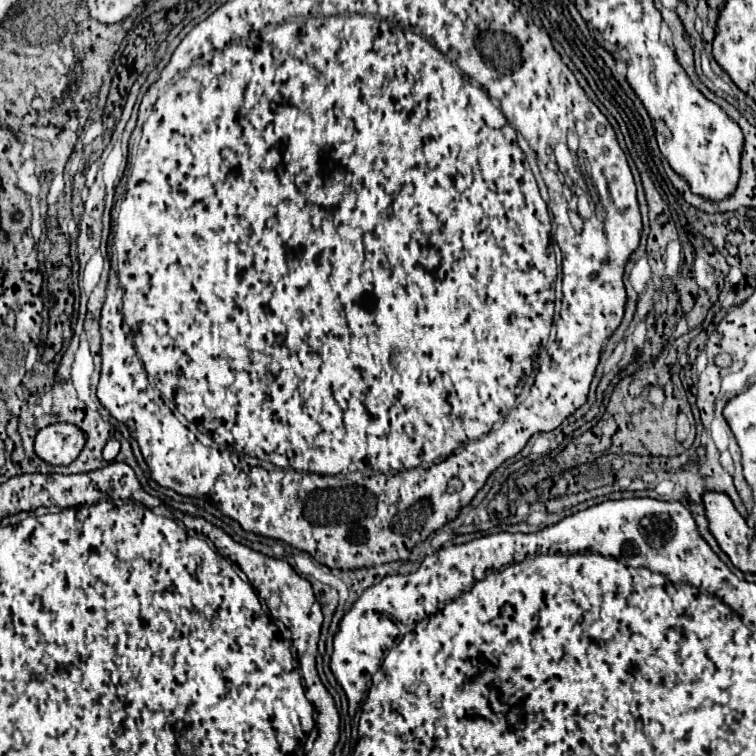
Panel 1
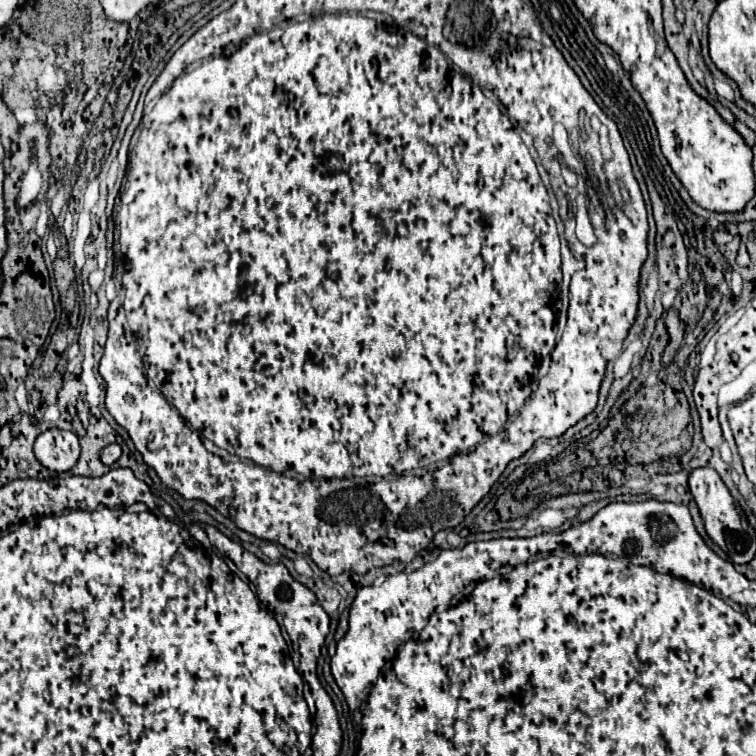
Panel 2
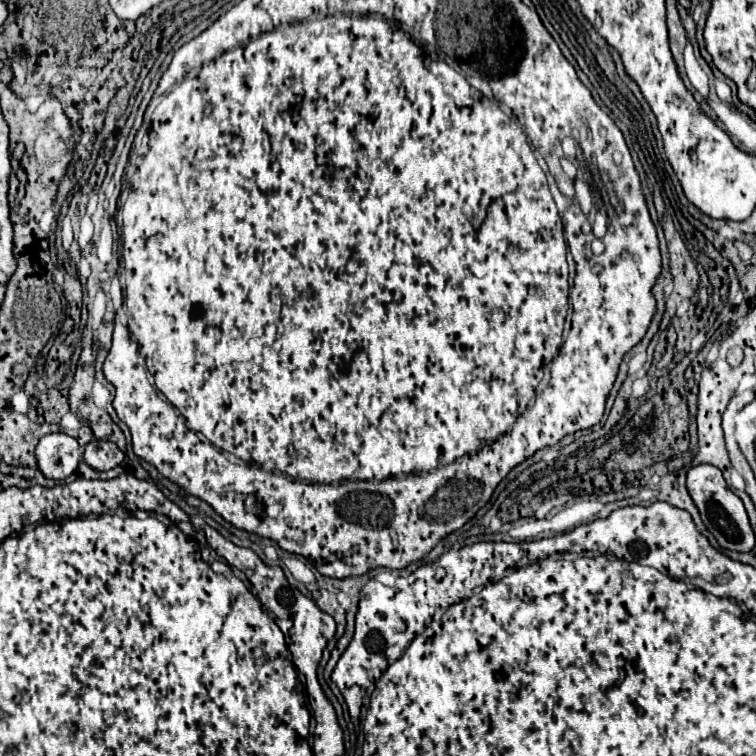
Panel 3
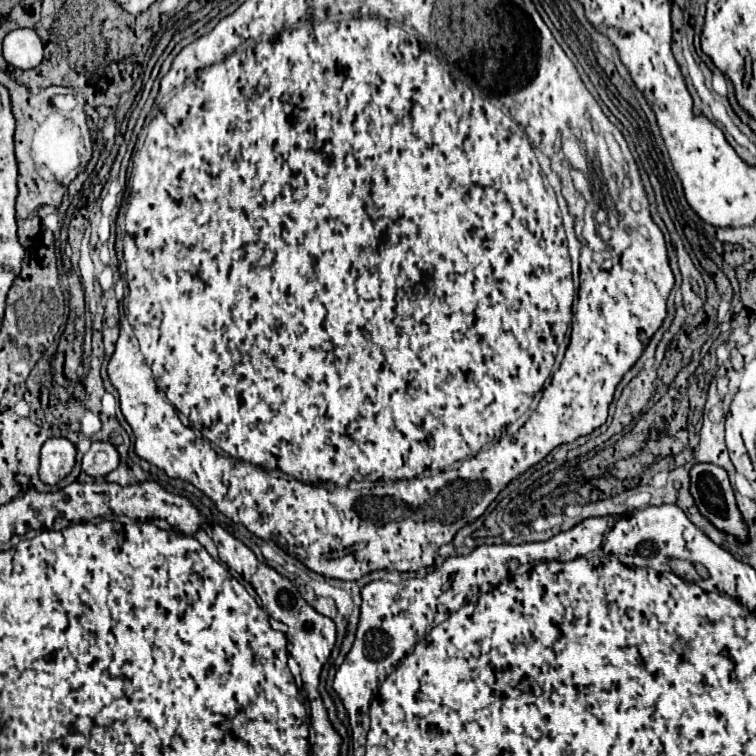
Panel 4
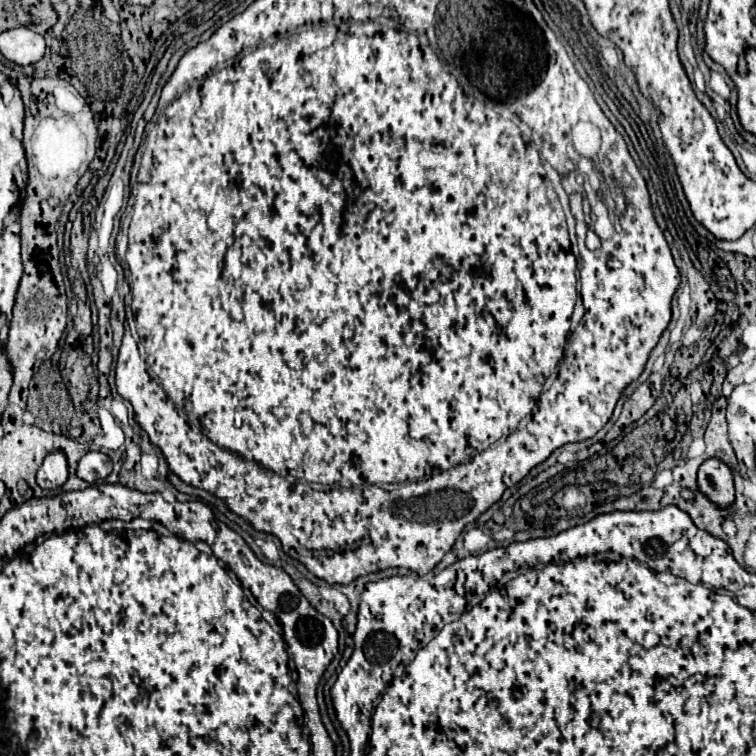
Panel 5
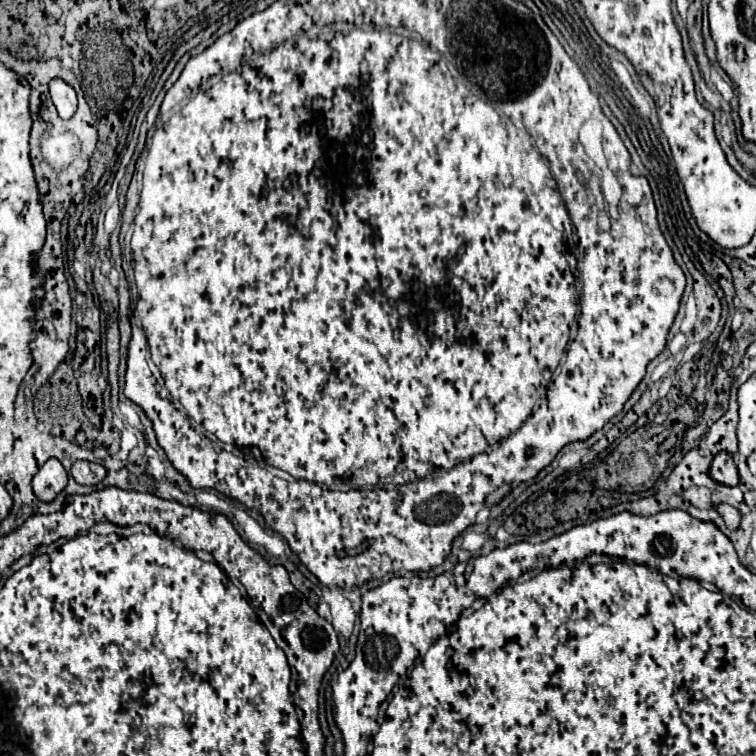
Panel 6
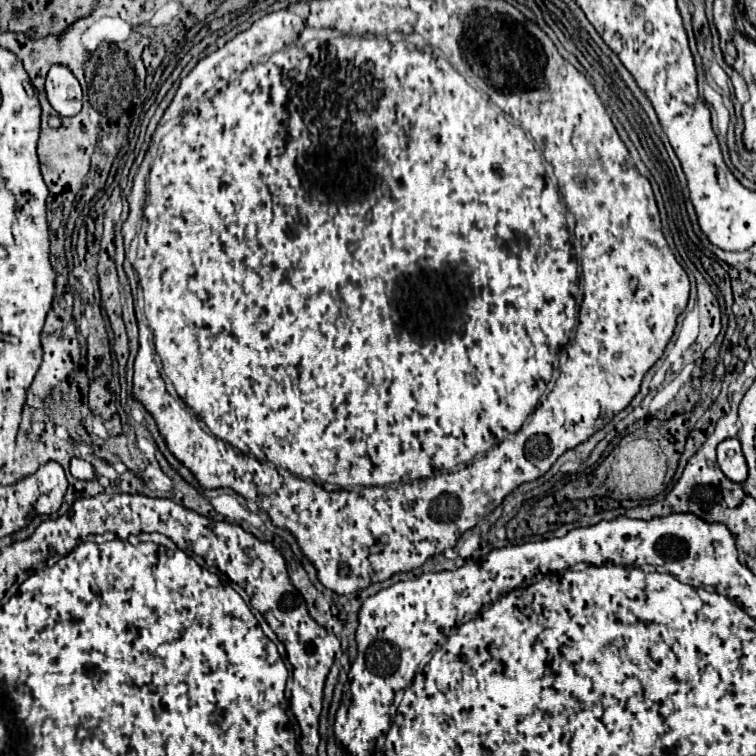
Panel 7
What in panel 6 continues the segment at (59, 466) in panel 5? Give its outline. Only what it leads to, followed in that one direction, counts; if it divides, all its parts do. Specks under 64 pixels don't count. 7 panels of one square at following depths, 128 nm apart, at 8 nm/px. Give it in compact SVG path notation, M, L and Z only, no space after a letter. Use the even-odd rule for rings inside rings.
M50 458L34 476L32 490L38 496L38 500L52 502L66 488L66 482L68 482L68 474L64 466L56 458Z

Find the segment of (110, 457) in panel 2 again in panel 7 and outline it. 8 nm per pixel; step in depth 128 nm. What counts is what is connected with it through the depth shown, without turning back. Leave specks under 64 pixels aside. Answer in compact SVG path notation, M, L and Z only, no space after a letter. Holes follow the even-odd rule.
M72 458L70 460L70 472L78 480L92 480L94 478L92 464L86 462L86 460L82 460L82 458Z

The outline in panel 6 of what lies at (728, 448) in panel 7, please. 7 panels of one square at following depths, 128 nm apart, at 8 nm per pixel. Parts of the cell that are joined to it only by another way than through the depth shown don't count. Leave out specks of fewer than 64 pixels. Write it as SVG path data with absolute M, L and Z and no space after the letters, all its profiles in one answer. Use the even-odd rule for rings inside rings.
M718 452L710 466L710 476L726 486L736 486L740 482L734 456L730 452Z

